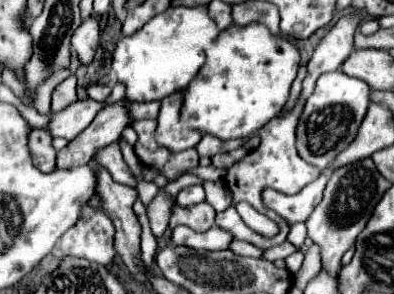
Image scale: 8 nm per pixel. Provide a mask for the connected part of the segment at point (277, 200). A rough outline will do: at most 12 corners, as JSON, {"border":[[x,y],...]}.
{"border":[[326,174],[296,194],[264,190],[262,202],[290,226],[322,200]]}

